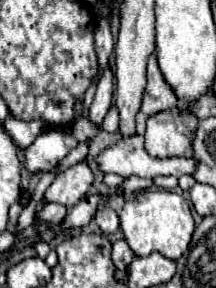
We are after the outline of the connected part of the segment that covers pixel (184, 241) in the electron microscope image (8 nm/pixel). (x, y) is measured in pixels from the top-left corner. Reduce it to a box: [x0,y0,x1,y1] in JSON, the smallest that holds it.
[120,190,194,260]

